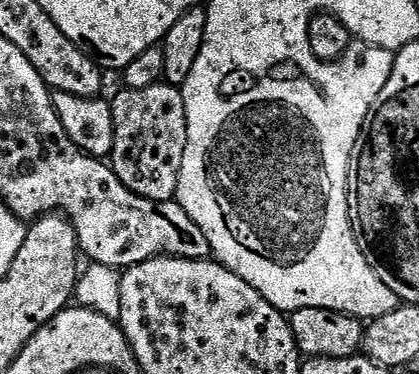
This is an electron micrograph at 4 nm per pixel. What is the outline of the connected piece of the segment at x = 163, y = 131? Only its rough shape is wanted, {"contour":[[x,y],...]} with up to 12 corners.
{"contour":[[165,81],[112,99],[108,159],[131,193],[178,194],[181,90]]}

